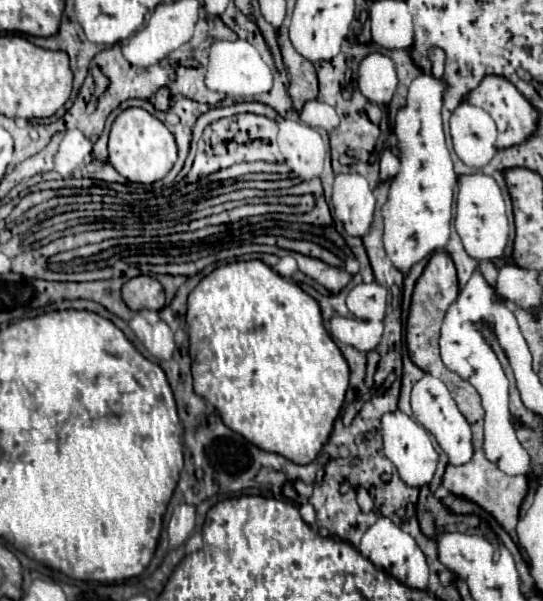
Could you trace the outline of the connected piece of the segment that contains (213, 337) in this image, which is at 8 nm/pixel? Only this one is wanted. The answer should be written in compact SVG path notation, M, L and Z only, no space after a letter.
M252 259L252 261L238 261L238 263L222 265L222 267L214 269L208 277L204 277L188 297L186 321L188 321L190 359L192 359L192 377L194 377L196 395L200 395L204 401L208 401L216 407L216 411L220 413L226 427L244 435L244 439L248 439L256 447L260 447L264 451L278 453L278 455L282 455L282 457L286 457L298 465L312 463L332 433L332 427L334 427L334 421L336 421L340 407L344 403L344 395L346 395L348 379L350 379L350 369L348 369L346 359L342 357L338 345L332 341L332 337L324 329L320 305L310 295L306 295L294 281L280 277L276 271L272 271L262 261Z

